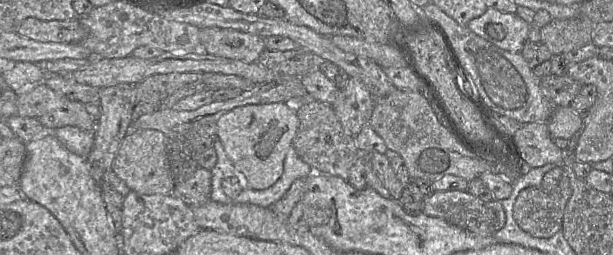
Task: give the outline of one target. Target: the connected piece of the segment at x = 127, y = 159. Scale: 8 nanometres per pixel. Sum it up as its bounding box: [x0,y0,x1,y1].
[112,129,174,195]

